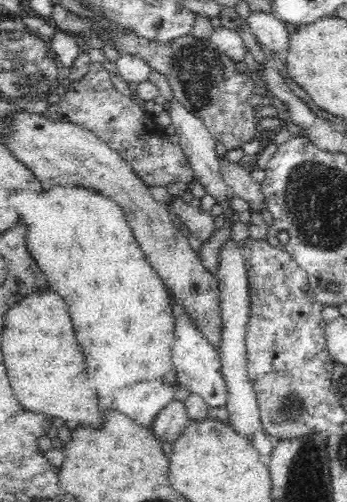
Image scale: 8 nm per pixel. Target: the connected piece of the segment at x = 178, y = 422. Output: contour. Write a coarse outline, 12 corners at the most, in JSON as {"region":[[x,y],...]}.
{"region":[[173,399],[150,430],[161,444],[177,440],[190,422],[184,402]]}

